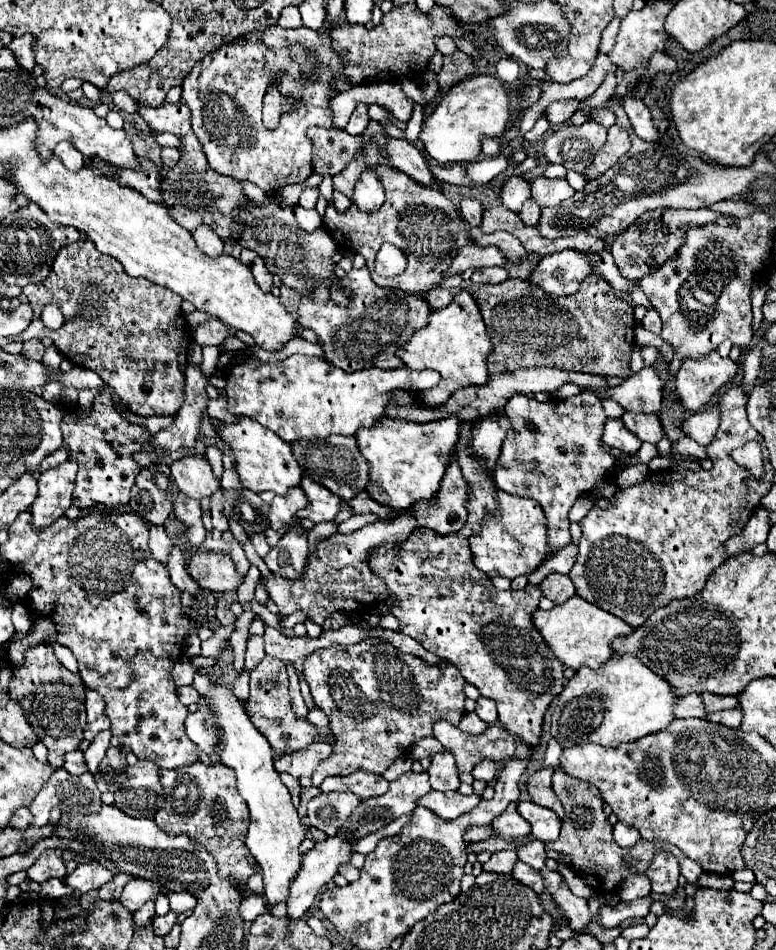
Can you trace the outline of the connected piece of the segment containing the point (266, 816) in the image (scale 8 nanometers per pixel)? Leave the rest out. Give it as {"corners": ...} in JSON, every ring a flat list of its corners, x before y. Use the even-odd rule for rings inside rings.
{"corners":[[197,672,193,688,199,692,201,700,207,702,207,706,211,706,211,712,215,716,215,722,221,734,221,742,217,744,219,748,217,754,221,762,235,772,239,794,245,798,249,806,251,824,249,824,249,834,245,844,263,870,265,898,271,906,279,902,287,902,293,876,297,876,297,870,301,870,303,854,299,852,299,846,305,840,307,828,301,824,297,808,293,806,287,788,279,780,279,774,273,766,271,744,251,724,245,712,245,706,235,698,235,694,227,686,217,684,217,680,211,674]]}

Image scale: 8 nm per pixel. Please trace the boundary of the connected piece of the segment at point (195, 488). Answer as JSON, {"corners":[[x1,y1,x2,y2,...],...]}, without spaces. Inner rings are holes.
{"corners":[[199,456,175,460,171,464,171,478,185,496,197,500,211,496,219,488,219,480,213,476,209,462]]}

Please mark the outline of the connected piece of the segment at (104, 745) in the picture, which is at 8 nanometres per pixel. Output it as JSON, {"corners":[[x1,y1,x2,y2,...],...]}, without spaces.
{"corners":[[103,730,101,734,97,734,91,742,91,746,85,750,85,762,89,766,89,772,95,772,109,748,109,742,111,742,111,730]]}

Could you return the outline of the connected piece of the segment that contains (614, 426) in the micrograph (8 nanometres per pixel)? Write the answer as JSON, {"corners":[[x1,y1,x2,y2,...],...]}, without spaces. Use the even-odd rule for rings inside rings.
{"corners":[[607,418,603,426,603,442,623,452,637,452,639,446,643,444,631,430,625,428,621,418]]}

